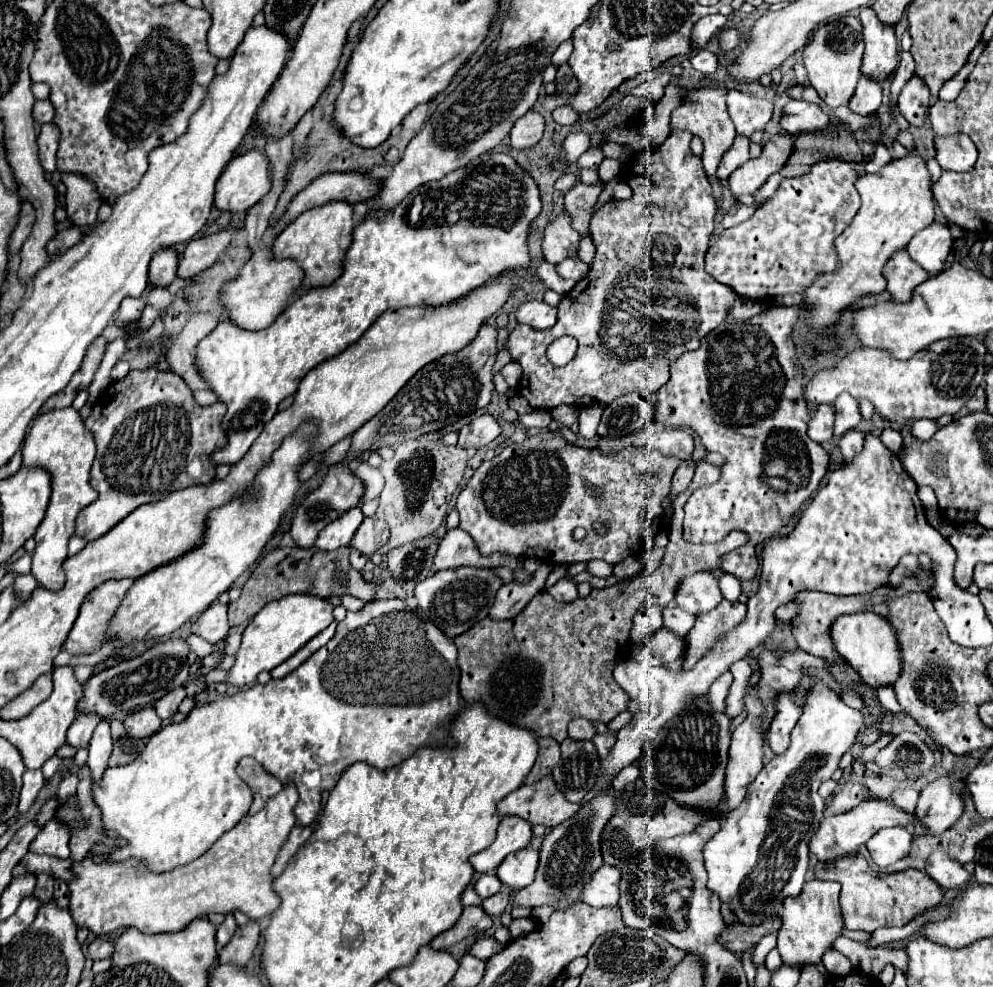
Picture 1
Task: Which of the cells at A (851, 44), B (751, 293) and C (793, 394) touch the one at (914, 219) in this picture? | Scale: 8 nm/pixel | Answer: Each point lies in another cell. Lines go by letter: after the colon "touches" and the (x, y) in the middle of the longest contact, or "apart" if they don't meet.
A: apart
B: touches (838, 235)
C: touches (805, 306)

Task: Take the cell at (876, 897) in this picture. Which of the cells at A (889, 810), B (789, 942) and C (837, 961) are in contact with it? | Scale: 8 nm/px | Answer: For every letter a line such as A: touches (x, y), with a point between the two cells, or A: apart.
A: touches (835, 858)
B: touches (839, 896)
C: apart

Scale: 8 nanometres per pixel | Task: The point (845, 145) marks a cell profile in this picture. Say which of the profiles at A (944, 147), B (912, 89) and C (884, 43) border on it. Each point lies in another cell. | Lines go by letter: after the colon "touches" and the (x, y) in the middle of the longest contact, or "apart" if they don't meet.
A: apart
B: apart
C: apart

